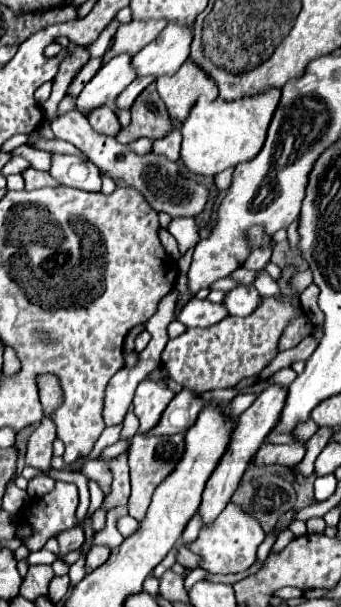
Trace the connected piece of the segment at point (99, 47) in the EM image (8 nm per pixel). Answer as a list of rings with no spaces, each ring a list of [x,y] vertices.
[[[111,21],[111,25],[109,25],[101,35],[99,35],[99,39],[97,39],[93,45],[89,45],[89,47],[87,47],[87,51],[89,51],[89,55],[91,55],[91,57],[103,57],[103,53],[107,51],[109,41],[111,41],[113,33],[117,31],[117,27],[119,27],[119,21]]]

